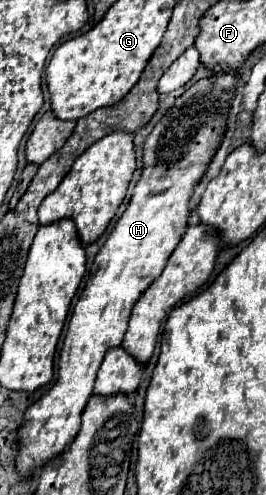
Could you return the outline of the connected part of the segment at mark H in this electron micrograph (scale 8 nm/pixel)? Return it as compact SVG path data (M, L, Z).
M216 72L216 74L210 74L210 76L194 82L182 96L174 98L172 108L168 108L162 114L162 118L158 120L158 124L152 128L150 136L146 138L142 176L134 186L132 198L126 204L124 214L118 218L118 222L114 224L114 230L108 234L104 246L96 254L92 270L90 270L90 280L86 282L82 296L78 298L76 306L72 310L72 316L68 322L68 332L66 332L60 360L58 360L58 380L24 414L24 424L20 428L20 440L18 440L20 450L16 456L16 468L20 474L30 476L36 470L36 466L42 466L48 460L52 460L54 456L58 456L58 452L62 452L62 448L66 448L66 444L70 444L70 440L78 434L80 414L82 414L88 398L92 396L94 380L96 380L96 374L98 374L98 368L104 360L106 350L122 344L134 302L162 274L166 260L170 258L170 254L174 252L182 234L188 228L192 194L194 194L196 186L200 184L202 176L206 174L208 166L212 164L216 150L222 144L222 138L224 138L224 134L228 130L228 122L230 122L232 102L236 100L238 88L240 88L240 74L234 74L234 72L222 72L222 74Z

